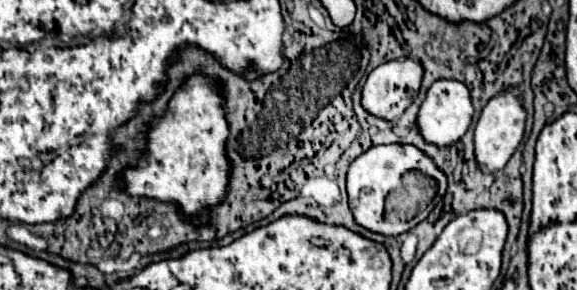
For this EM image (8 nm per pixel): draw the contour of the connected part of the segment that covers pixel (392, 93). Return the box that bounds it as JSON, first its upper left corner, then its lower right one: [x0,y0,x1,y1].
[361,59,423,121]

